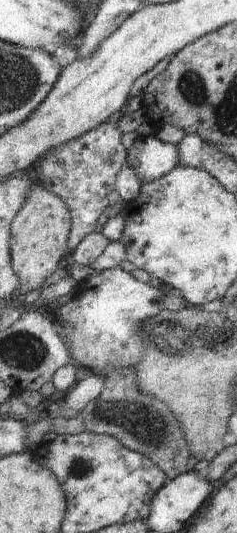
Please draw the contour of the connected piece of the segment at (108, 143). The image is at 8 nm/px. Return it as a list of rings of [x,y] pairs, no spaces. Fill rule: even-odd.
[[[120,118],[108,120],[96,129],[86,133],[58,149],[49,151],[38,162],[35,172],[39,182],[62,197],[70,209],[72,229],[68,247],[70,254],[81,241],[96,231],[109,209],[110,193],[116,190],[116,180],[124,164],[128,162],[128,152],[122,143],[122,131],[118,129]]]

